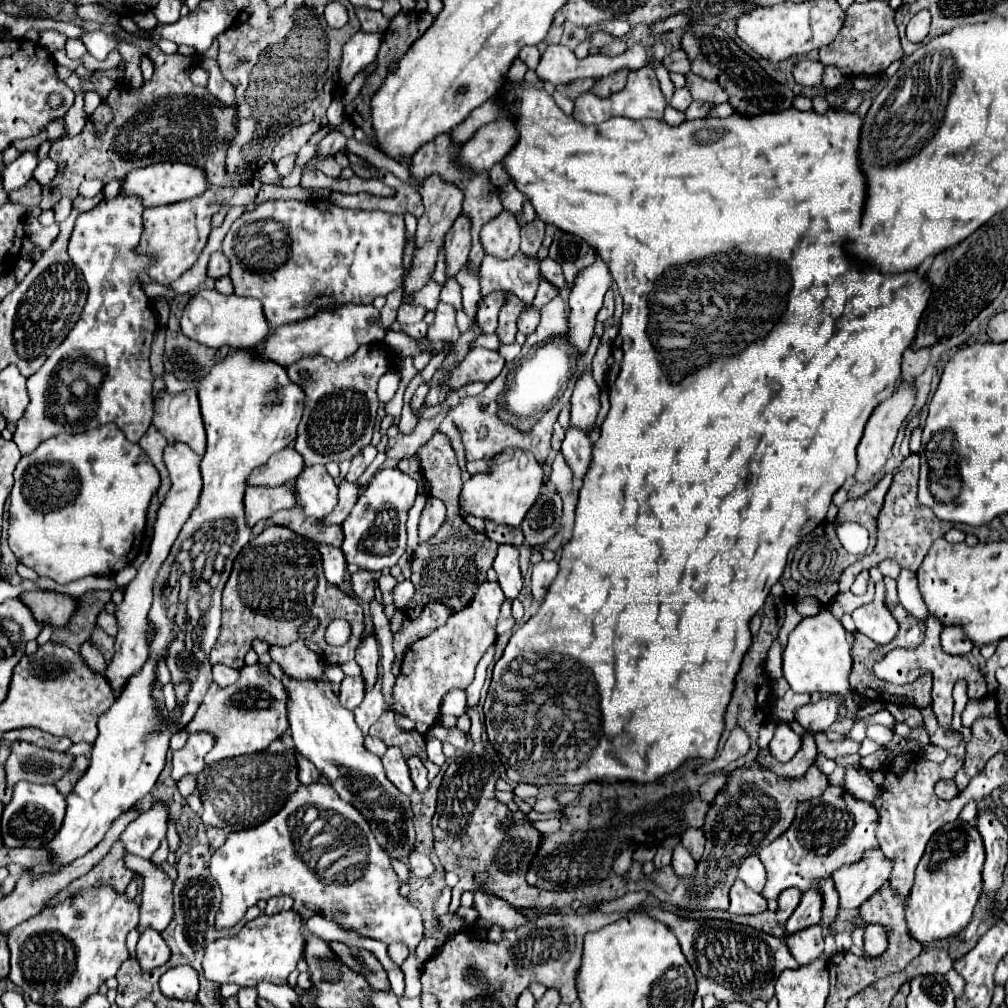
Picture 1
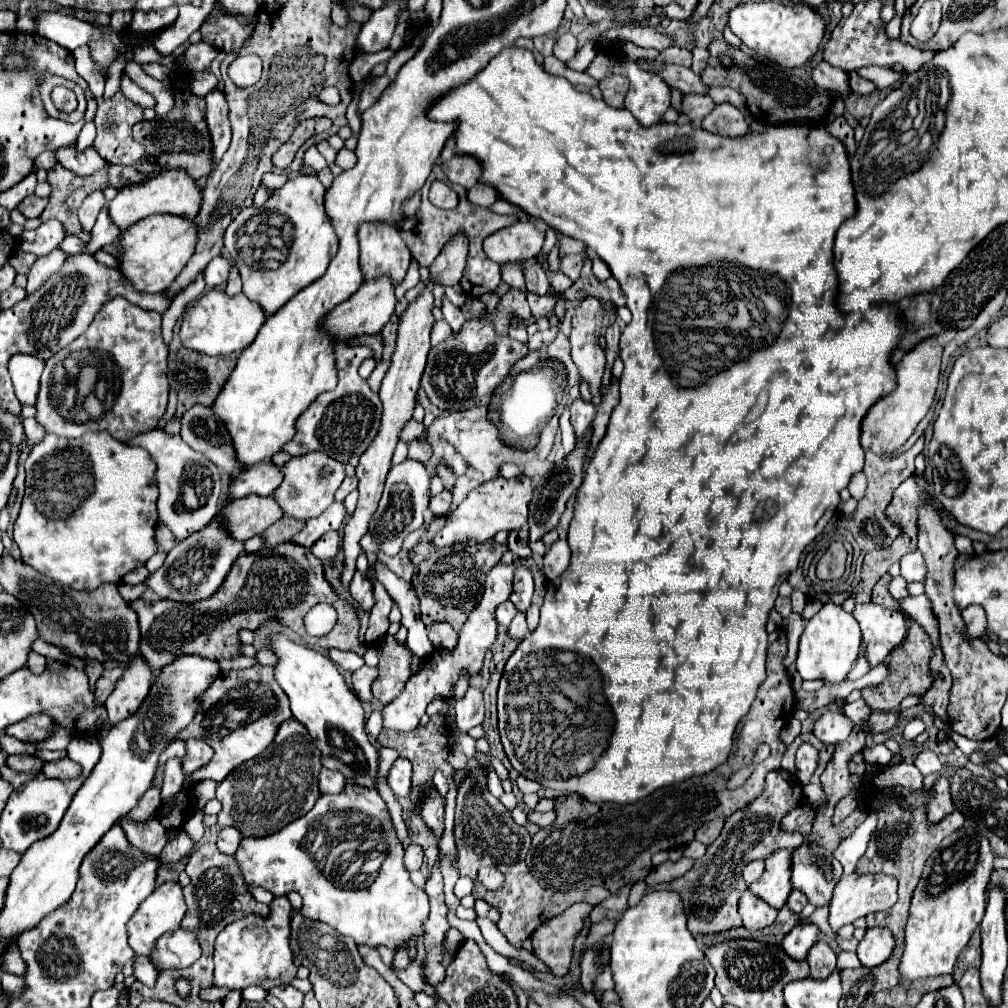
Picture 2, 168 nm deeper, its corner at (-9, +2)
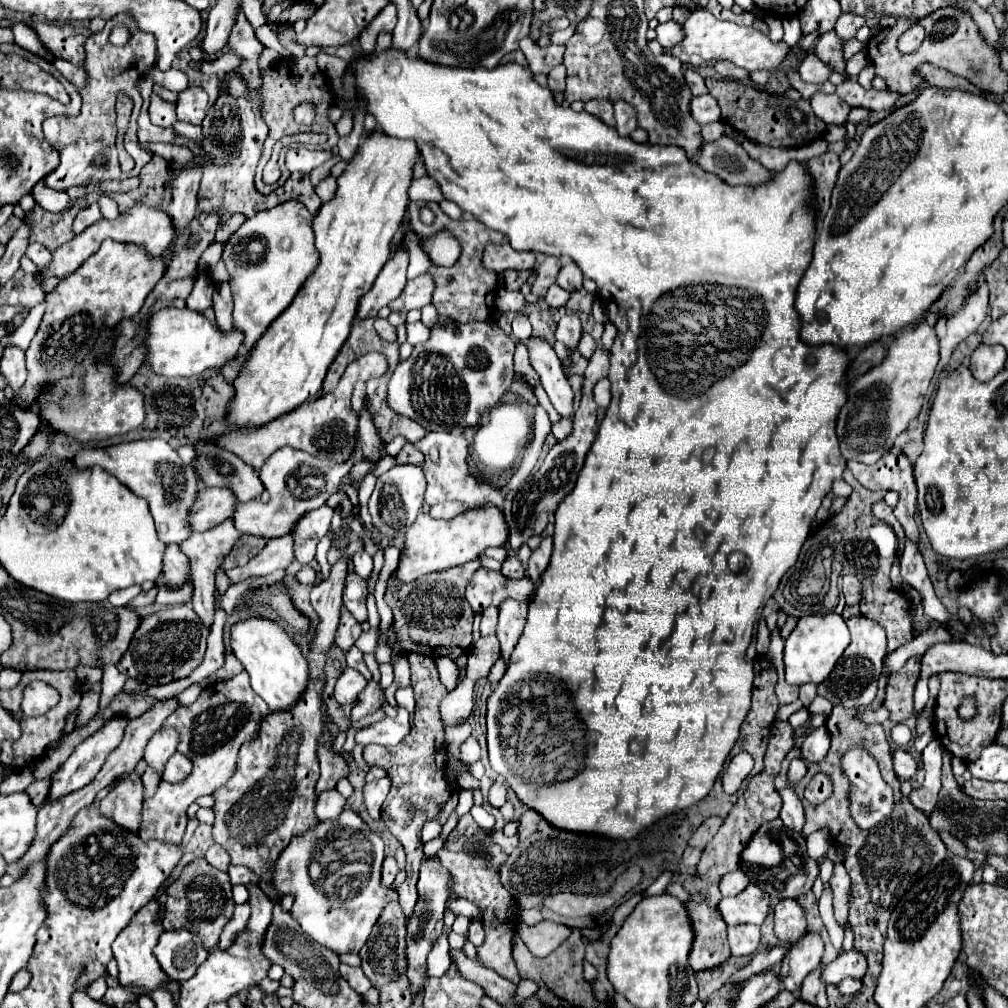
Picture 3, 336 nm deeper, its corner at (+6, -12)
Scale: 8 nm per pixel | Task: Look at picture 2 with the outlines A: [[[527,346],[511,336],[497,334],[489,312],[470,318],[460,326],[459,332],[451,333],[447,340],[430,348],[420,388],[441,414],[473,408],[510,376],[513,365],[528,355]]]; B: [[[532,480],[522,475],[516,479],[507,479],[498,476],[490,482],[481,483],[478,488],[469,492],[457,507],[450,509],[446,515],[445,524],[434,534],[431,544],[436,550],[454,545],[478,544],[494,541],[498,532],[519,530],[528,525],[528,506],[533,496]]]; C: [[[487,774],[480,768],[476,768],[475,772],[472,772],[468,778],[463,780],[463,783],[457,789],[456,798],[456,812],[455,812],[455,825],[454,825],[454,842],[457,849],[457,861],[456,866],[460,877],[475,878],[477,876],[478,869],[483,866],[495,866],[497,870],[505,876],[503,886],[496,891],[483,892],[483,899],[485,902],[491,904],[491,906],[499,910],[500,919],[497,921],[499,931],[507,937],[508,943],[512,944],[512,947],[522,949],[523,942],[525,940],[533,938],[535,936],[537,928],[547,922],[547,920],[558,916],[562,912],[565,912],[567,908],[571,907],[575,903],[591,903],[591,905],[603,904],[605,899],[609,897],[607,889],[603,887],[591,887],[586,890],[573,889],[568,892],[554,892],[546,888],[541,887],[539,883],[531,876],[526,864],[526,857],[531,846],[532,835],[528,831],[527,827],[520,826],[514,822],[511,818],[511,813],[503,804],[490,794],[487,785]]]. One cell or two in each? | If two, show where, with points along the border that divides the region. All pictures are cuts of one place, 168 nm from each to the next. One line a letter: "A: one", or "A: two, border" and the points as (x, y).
A: one
B: one
C: one

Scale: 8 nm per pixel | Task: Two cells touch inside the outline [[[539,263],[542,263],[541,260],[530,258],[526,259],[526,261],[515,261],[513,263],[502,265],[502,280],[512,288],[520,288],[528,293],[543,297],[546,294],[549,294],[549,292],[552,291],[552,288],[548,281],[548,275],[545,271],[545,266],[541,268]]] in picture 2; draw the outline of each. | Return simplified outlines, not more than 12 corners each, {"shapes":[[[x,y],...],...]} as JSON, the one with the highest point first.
{"shapes":[[[524,261],[525,291],[543,297],[552,288],[545,266]],[[524,261],[502,265],[502,280],[512,288],[526,289]]]}

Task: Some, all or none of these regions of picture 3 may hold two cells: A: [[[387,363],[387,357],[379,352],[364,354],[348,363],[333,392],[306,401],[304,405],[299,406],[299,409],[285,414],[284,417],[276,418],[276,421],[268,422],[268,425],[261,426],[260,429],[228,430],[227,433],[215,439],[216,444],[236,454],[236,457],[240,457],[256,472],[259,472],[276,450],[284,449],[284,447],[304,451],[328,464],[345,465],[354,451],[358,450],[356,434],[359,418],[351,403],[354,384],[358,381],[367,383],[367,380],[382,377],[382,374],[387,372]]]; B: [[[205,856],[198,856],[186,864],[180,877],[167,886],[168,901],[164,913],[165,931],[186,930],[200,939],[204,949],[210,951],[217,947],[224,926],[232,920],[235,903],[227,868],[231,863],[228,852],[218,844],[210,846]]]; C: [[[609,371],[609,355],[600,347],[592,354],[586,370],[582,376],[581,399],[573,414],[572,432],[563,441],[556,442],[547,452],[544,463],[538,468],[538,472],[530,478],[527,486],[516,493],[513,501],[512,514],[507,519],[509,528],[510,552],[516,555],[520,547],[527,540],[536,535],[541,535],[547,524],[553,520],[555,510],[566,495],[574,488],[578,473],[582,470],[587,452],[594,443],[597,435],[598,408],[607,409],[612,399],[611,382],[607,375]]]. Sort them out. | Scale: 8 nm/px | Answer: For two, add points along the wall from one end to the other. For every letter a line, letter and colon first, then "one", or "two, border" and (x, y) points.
A: one
B: two, border (204, 856), (210, 864), (226, 872)
C: two, border (606, 378), (600, 379), (592, 390), (593, 399), (599, 406)

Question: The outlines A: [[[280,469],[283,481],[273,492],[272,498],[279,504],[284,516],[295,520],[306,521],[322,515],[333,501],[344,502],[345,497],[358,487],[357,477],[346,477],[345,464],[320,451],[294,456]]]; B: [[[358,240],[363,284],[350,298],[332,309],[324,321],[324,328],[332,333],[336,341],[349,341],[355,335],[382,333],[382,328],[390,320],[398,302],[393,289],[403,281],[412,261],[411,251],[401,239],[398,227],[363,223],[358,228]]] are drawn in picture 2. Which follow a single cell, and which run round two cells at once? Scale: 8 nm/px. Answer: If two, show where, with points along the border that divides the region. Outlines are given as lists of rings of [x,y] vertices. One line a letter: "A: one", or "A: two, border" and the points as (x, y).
A: two, border (345, 476), (334, 493), (334, 500)
B: two, border (364, 281), (385, 274), (396, 284)

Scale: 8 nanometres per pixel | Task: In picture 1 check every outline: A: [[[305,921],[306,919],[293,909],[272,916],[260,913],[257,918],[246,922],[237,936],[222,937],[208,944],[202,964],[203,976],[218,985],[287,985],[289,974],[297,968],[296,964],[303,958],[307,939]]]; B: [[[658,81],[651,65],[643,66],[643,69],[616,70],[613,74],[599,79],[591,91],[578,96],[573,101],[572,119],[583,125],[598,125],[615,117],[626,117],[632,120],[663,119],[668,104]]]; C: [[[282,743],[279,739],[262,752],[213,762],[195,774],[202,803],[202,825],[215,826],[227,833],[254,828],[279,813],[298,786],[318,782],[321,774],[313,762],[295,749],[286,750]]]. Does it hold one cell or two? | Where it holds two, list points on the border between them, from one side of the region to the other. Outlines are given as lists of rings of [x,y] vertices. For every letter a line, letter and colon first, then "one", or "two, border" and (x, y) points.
A: one
B: two, border (631, 70), (627, 74), (626, 83), (621, 89), (606, 96), (599, 96), (590, 91)
C: two, border (296, 753), (296, 776), (301, 783)

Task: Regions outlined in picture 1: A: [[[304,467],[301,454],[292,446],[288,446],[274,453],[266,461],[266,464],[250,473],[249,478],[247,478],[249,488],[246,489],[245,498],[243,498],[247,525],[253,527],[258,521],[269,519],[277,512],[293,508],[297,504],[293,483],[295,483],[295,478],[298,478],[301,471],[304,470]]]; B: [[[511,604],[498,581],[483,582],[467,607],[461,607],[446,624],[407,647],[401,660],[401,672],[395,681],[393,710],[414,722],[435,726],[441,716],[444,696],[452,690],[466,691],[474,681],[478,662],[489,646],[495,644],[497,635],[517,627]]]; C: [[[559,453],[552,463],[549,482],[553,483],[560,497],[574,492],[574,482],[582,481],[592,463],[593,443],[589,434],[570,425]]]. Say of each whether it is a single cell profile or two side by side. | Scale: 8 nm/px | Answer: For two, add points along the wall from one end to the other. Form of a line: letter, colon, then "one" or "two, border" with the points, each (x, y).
A: two, border (292, 483), (282, 482), (277, 486), (249, 485)
B: two, border (506, 600), (501, 604), (497, 617), (495, 627), (497, 634)
C: two, border (559, 453), (571, 471), (574, 481)

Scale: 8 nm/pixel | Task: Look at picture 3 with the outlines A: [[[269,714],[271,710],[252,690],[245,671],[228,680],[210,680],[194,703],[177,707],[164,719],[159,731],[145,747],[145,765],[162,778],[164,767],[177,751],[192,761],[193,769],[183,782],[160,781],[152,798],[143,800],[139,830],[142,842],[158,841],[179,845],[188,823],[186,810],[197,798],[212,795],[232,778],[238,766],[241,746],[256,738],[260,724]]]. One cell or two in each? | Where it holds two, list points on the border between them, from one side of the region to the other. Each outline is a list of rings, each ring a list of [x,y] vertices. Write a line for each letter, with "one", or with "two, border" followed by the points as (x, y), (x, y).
A: two, border (159, 731), (167, 728), (174, 730), (178, 738), (177, 750)

